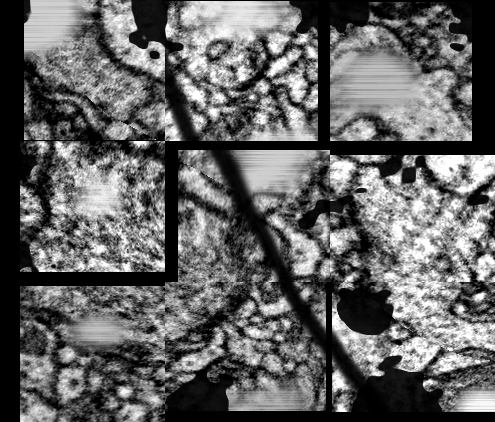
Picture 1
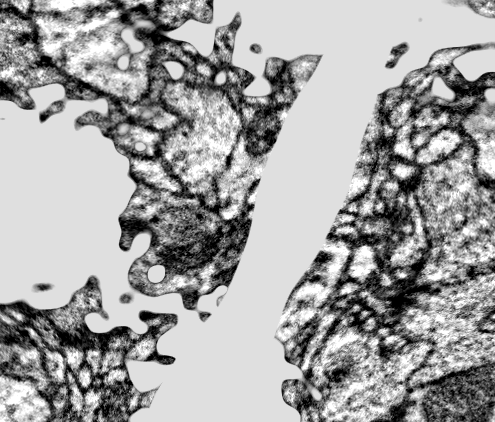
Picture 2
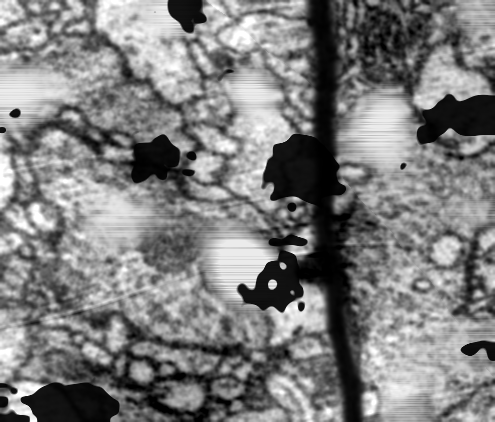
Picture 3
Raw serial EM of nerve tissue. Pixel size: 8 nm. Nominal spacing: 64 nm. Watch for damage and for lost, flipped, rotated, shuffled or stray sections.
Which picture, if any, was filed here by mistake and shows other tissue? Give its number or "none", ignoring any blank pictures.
none

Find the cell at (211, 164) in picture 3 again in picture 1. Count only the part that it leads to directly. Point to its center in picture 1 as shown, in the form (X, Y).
(164, 119)

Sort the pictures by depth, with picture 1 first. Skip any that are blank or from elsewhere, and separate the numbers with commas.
1, 2, 3

